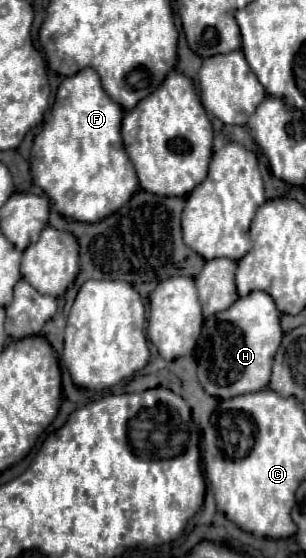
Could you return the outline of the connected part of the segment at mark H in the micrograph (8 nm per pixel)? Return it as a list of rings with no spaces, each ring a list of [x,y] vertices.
[[[252,291],[250,295],[240,297],[230,309],[208,317],[204,325],[214,349],[212,369],[208,383],[204,385],[210,395],[218,399],[230,399],[268,387],[272,359],[284,334],[280,326],[280,311],[268,293]]]

